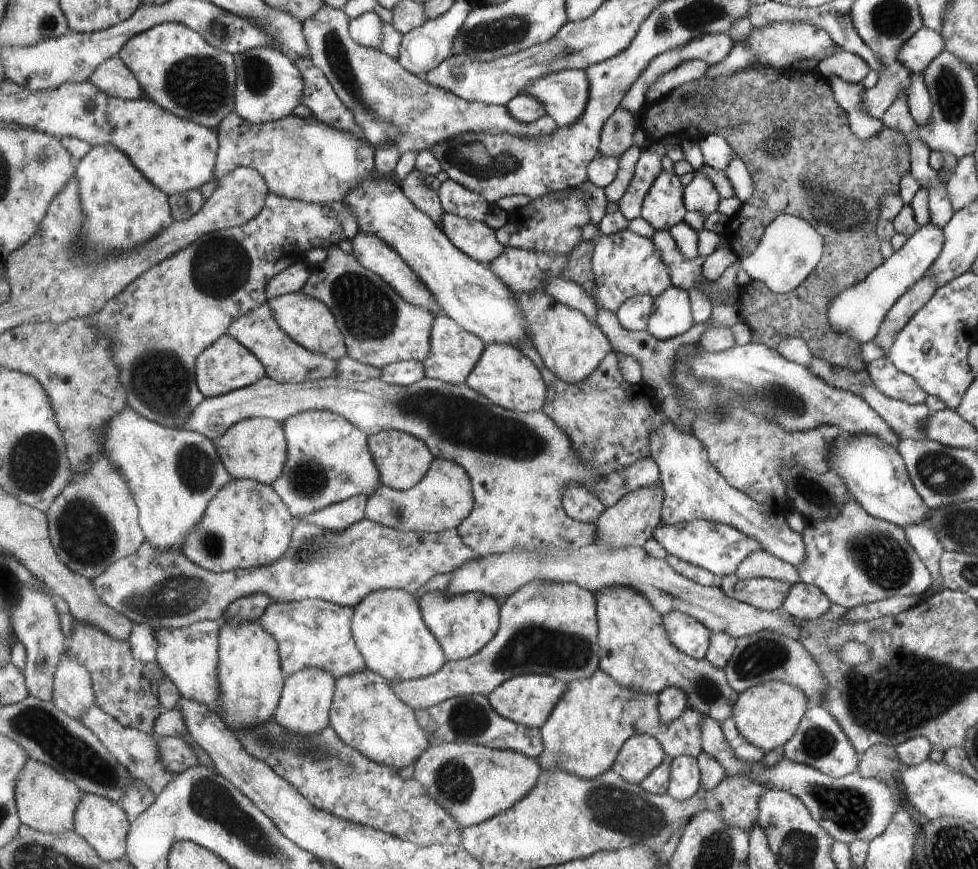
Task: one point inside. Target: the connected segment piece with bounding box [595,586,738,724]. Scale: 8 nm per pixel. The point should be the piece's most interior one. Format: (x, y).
(637, 652)

